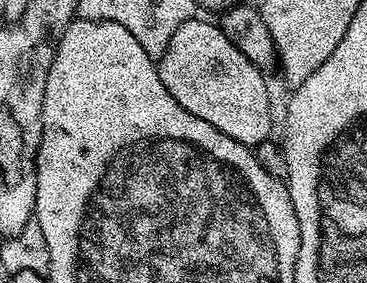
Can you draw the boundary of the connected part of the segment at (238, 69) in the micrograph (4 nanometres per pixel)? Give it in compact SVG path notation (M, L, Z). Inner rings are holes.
M200 18L183 22L171 42L167 42L167 50L159 57L157 69L163 86L167 86L171 98L175 98L183 110L191 110L195 118L211 122L211 126L223 130L227 138L250 146L270 139L273 108L269 105L266 73L256 68L216 23L208 24Z

